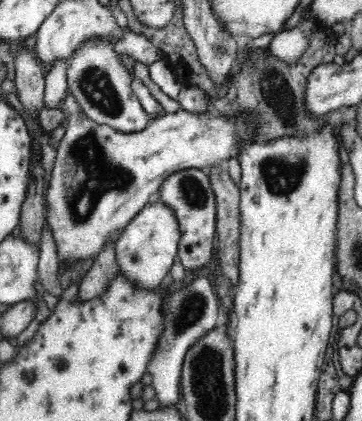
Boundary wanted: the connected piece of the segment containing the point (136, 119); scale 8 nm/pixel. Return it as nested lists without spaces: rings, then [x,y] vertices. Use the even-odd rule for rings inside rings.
[[[102,35],[87,36],[74,49],[66,65],[67,89],[83,113],[97,126],[112,126],[133,133],[151,121],[132,90],[132,74],[122,61],[121,52],[114,49],[114,40],[102,40]]]

